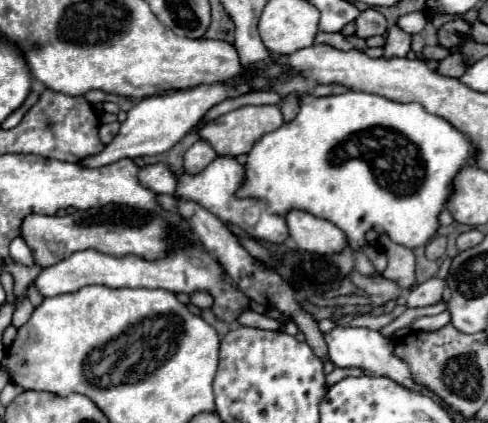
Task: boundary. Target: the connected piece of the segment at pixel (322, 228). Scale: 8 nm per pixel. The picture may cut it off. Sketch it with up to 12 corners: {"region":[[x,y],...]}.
{"region":[[293,209],[285,215],[303,251],[331,255],[347,247],[345,233],[327,219]]}

